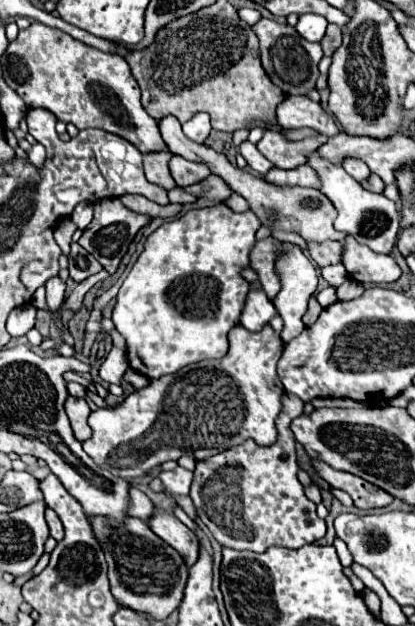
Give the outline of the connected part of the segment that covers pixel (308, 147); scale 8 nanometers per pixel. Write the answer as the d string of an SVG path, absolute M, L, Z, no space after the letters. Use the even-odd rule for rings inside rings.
M263 128L263 138L257 142L259 152L271 160L279 168L297 168L305 162L305 154L317 150L328 138L319 135L315 138L305 138L305 140L289 140L283 132Z

